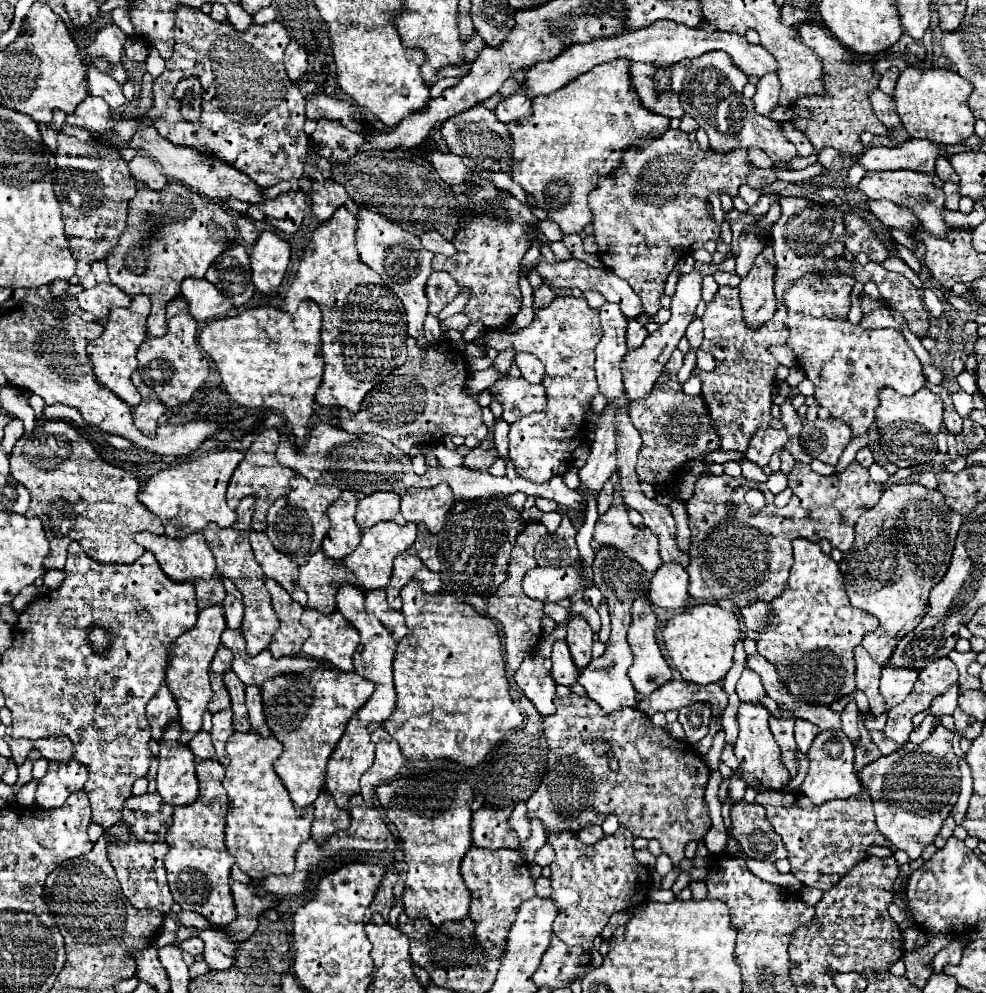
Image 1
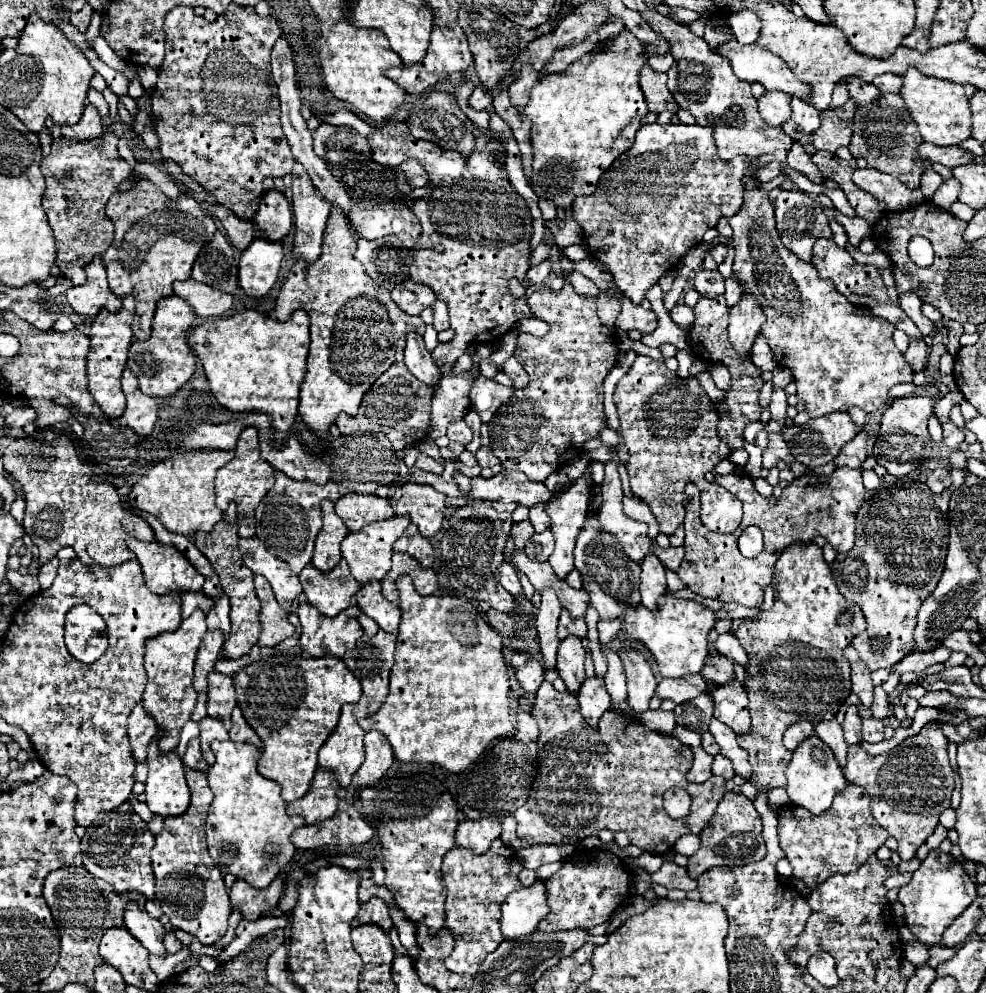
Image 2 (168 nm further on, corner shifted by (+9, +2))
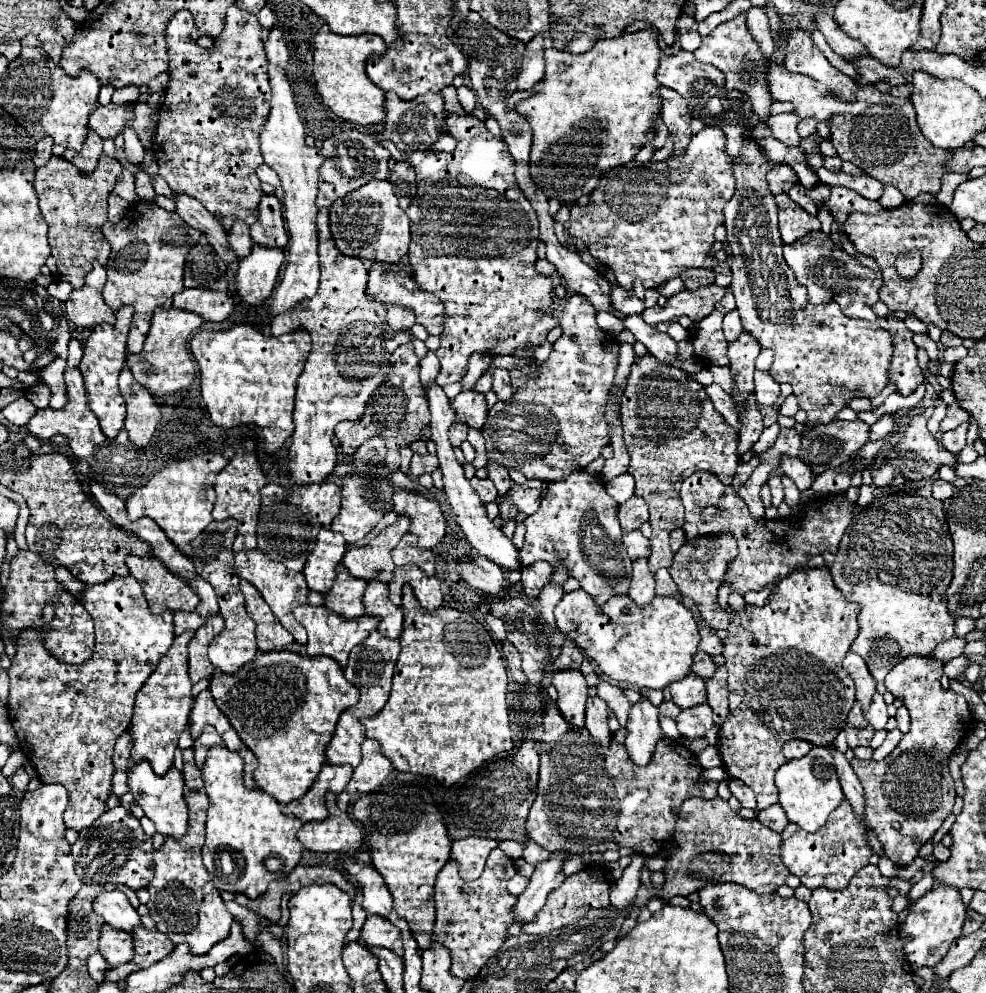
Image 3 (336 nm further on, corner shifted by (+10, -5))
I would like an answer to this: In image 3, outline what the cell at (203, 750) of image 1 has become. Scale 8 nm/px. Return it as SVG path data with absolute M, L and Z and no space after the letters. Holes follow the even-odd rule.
M186 748L184 750L184 782L190 790L202 790L202 778L200 778L200 770L194 764L194 750Z

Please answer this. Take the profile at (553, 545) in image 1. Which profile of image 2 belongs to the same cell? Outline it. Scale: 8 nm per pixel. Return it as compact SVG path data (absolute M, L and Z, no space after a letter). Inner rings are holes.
M545 529L541 533L533 533L531 539L525 543L525 553L527 557L531 557L533 561L547 561L549 553L553 551L553 531Z

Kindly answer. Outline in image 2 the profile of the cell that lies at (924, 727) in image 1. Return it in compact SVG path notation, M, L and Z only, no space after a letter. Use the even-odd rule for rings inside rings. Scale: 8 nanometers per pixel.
M863 719L863 741L883 741L883 723L879 719Z

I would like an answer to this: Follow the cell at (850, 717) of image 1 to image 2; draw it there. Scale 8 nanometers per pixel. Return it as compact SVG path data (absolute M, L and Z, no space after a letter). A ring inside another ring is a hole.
M849 707L845 713L845 721L843 721L843 735L847 745L857 745L861 743L861 719L857 713L857 707Z

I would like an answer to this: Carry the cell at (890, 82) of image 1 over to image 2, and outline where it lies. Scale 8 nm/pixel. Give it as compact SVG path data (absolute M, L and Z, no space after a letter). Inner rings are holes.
M887 73L887 75L881 75L879 77L879 89L885 93L885 91L889 91L889 93L899 93L899 87L901 87L901 77L899 75L891 75L891 73Z

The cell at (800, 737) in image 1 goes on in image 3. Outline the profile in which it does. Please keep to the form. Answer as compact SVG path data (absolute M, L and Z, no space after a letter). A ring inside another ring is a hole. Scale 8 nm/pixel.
M788 740L788 742L784 744L784 756L786 756L788 760L802 758L802 756L806 756L810 750L812 750L812 744L810 744L810 742L804 742L804 740Z

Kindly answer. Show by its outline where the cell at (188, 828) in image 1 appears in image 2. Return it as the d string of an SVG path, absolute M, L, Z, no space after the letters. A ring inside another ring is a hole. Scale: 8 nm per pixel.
M187 769L185 777L191 789L191 803L183 815L165 817L165 827L157 835L151 849L157 889L155 897L161 901L161 909L171 919L175 929L183 929L195 935L203 945L211 945L225 935L227 919L233 909L223 883L223 875L213 863L205 841L205 817L213 801L207 773L199 769Z

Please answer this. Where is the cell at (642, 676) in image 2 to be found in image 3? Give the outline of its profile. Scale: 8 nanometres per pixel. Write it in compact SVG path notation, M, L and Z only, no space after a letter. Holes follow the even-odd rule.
M640 698L640 702L630 708L626 730L626 750L632 762L636 766L646 766L658 740L664 738L664 732L658 724L658 708L646 698Z

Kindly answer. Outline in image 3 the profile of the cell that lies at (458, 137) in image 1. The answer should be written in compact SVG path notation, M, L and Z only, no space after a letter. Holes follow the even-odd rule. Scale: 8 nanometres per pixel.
M386 92L384 94L384 110L386 110L386 118L384 118L384 128L382 134L386 140L390 140L398 150L408 152L408 150L438 150L438 152L452 152L456 148L454 138L446 132L446 128L442 128L444 120L446 120L446 112L444 112L444 100L438 94L430 92L424 96L418 96L416 100L404 102L398 100L398 96L394 96L394 92Z

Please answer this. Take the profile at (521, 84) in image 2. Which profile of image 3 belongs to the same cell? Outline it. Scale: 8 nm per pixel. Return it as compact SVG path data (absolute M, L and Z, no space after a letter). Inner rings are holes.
M542 34L534 36L534 40L530 40L526 44L524 50L524 60L522 60L522 70L518 76L518 90L532 90L532 86L536 82L542 80L544 76L544 46L542 46Z

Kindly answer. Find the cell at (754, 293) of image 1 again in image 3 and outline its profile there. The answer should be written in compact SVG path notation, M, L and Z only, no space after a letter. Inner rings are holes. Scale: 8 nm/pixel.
M742 332L742 336L728 346L728 360L730 360L730 372L734 380L734 388L730 392L734 404L742 410L744 402L754 392L754 380L752 374L756 370L756 356L762 348L758 348L758 342L748 334Z

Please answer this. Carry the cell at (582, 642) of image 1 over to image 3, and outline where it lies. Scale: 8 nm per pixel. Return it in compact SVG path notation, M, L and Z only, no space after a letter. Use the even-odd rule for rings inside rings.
M562 670L554 672L552 684L558 690L558 700L556 708L560 710L562 716L566 716L568 724L574 728L584 726L584 708L588 700L588 688L582 672L578 670Z

